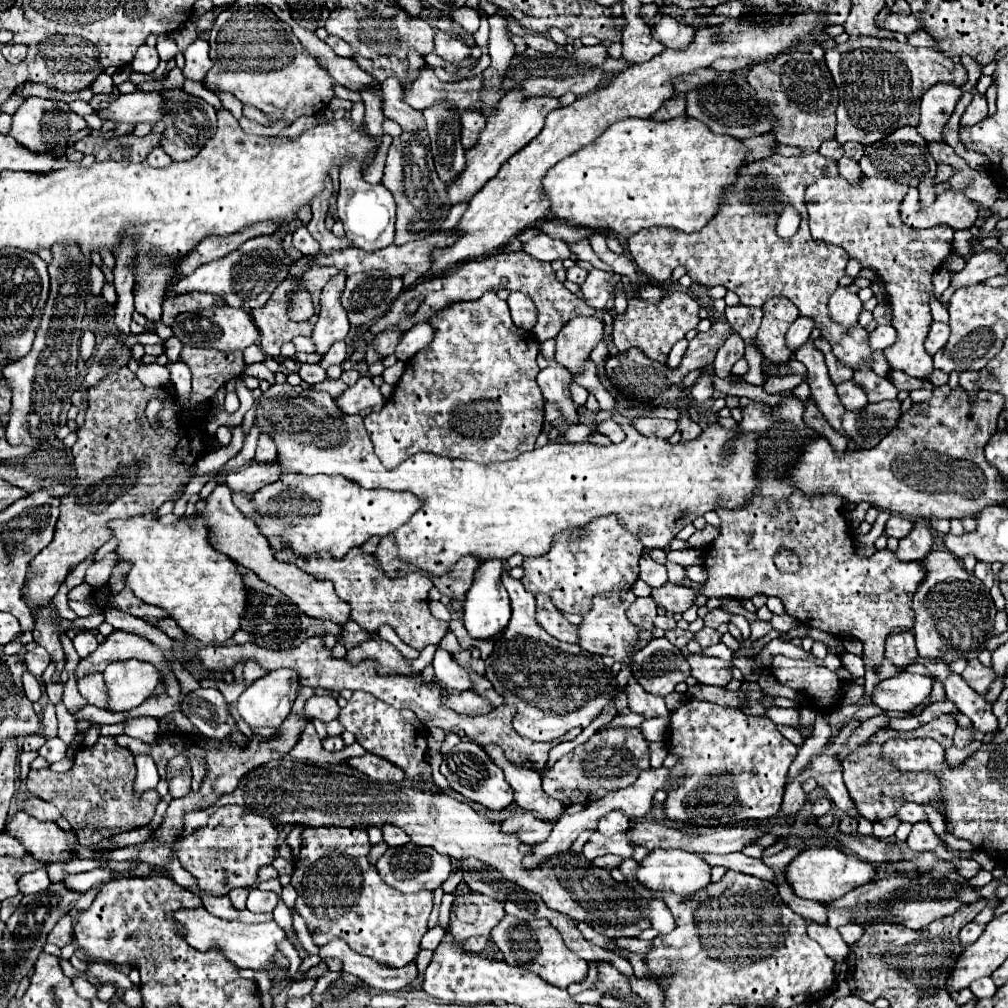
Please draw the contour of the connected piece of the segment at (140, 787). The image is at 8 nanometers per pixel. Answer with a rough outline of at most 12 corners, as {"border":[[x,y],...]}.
{"border":[[135,757],[135,795],[155,789],[161,777],[153,759]]}

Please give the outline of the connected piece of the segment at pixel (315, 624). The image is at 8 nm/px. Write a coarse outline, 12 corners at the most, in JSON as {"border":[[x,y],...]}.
{"border":[[243,565],[241,629],[259,647],[291,649],[329,633],[351,649],[371,637],[355,621],[309,617]]}

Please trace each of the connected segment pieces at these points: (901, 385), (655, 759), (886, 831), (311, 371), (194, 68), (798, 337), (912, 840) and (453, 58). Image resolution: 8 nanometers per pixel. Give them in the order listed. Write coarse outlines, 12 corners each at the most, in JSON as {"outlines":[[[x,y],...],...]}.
{"outlines":[[[891,369],[887,377],[899,391],[931,389],[929,379],[915,379]],[[651,743],[651,767],[661,767],[667,757],[665,743]],[[897,817],[875,821],[875,837],[891,837],[895,833]],[[303,363],[299,375],[309,385],[327,379],[319,363]],[[193,41],[185,53],[183,75],[203,81],[211,69],[209,43]],[[799,317],[785,335],[789,351],[809,341],[815,323]],[[919,821],[907,837],[911,851],[933,851],[941,837],[929,821]],[[445,31],[435,35],[435,53],[459,65],[471,49],[459,37]]]}

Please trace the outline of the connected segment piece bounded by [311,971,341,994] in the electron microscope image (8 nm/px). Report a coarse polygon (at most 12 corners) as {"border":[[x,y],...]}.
{"border":[[329,971],[320,977],[311,994],[323,994],[336,981],[341,972]]}

